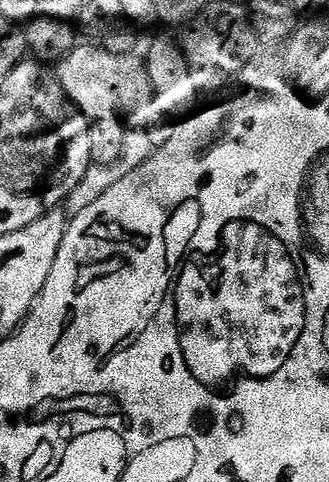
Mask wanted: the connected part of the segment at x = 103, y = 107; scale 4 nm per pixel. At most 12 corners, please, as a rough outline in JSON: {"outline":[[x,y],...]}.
{"outline":[[78,44],[56,73],[91,120],[151,101],[141,57]]}

